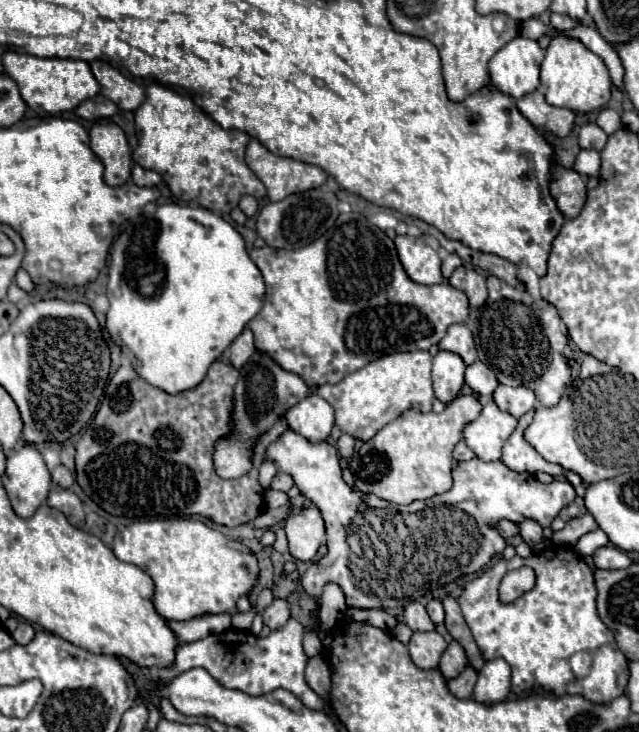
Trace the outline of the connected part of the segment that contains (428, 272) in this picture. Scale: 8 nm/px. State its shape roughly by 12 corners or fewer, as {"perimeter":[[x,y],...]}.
{"perimeter":[[396,236],[406,274],[428,286],[444,282],[442,260],[420,238]]}

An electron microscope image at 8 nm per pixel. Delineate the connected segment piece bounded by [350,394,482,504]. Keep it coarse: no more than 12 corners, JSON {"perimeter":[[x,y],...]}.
{"perimeter":[[482,404],[402,412],[350,460],[356,490],[394,504],[446,492]]}

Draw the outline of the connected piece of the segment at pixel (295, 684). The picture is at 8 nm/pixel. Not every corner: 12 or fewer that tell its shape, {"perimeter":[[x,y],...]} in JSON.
{"perimeter":[[304,626],[236,628],[178,644],[170,682],[202,666],[224,688],[324,700],[304,680]]}

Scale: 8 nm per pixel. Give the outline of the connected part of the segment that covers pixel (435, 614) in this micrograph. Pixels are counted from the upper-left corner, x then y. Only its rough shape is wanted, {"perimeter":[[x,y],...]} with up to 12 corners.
{"perimeter":[[438,600],[426,604],[434,624],[444,624],[444,608]]}

